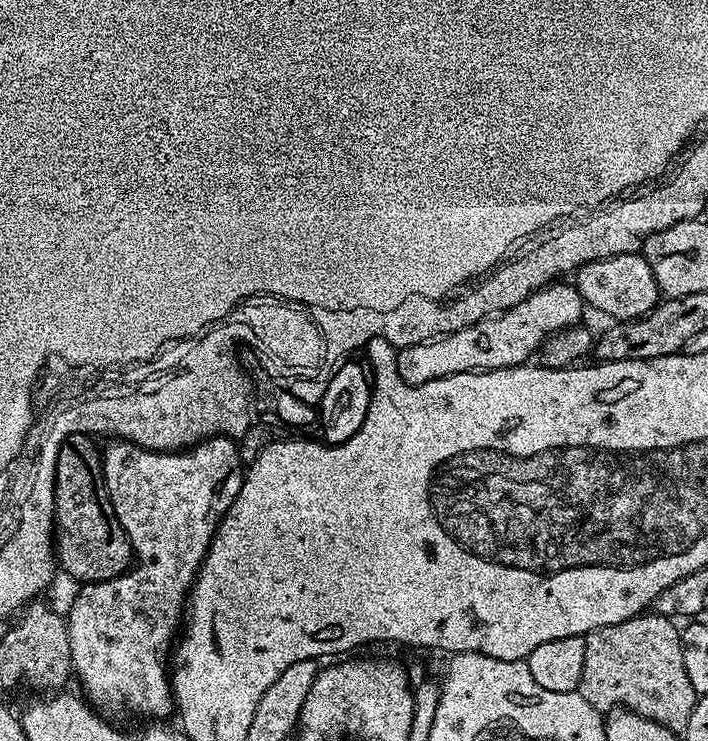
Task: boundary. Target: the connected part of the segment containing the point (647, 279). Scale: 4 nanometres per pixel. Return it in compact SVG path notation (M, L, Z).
M640 252L618 254L584 264L576 269L574 283L585 304L598 306L598 310L610 314L616 322L637 320L640 316L646 316L662 300L662 293L656 285L652 268Z

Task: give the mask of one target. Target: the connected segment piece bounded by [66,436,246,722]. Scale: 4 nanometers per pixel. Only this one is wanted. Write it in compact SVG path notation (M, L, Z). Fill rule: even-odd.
M212 436L208 440L201 440L199 444L193 444L191 448L186 448L178 452L151 452L150 450L146 450L145 448L139 448L139 446L129 442L127 439L124 438L117 439L115 442L109 444L112 445L110 445L108 449L105 447L102 452L102 488L105 493L106 491L108 491L108 494L106 493L107 503L110 505L113 514L116 515L118 522L122 526L122 530L124 530L128 535L130 546L132 547L134 563L127 572L122 573L118 577L114 577L114 579L110 581L85 583L83 587L80 588L81 592L73 598L72 605L69 606L68 612L66 611L66 619L68 621L68 633L70 634L70 654L72 655L72 671L74 673L75 679L80 679L80 684L82 687L84 687L85 693L83 692L83 695L87 697L87 699L91 701L91 703L95 705L97 709L105 710L104 708L125 708L125 710L128 712L141 712L142 715L149 716L147 718L149 721L164 722L169 719L167 716L170 714L173 715L174 712L172 685L170 683L170 653L173 651L174 641L177 639L178 633L181 631L182 628L182 617L185 615L186 612L186 601L189 599L192 585L196 582L196 575L198 575L200 572L200 563L202 563L206 558L210 542L216 536L216 528L222 522L222 518L224 517L224 515L227 514L227 512L230 510L230 506L234 502L234 498L238 498L238 494L242 490L242 482L244 481L246 464L245 461L240 461L240 452L238 449L236 449L237 441L231 436Z

